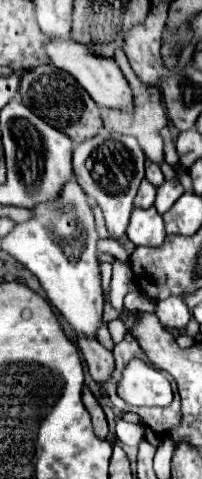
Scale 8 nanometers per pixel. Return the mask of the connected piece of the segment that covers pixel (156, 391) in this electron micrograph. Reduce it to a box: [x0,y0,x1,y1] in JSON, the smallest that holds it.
[118,358,172,406]

